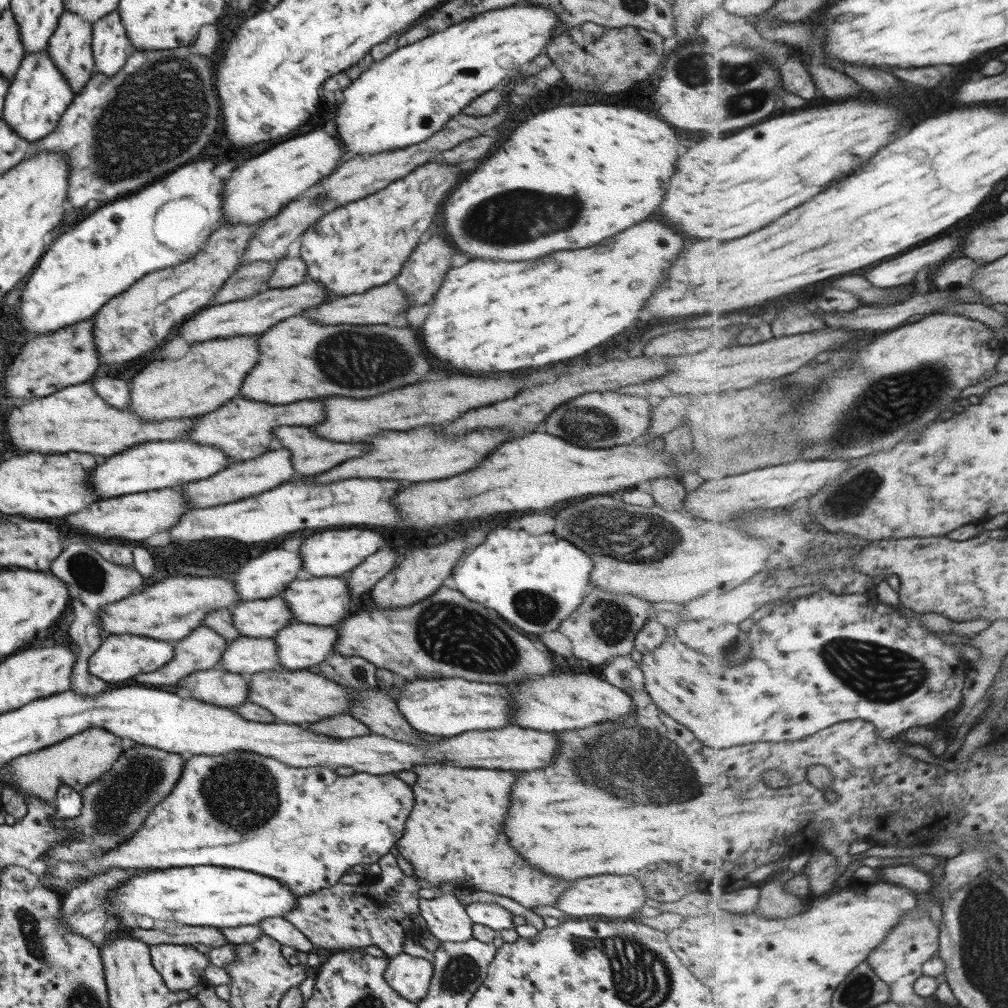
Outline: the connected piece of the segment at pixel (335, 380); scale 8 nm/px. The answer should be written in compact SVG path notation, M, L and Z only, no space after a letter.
M294 315L278 321L274 327L268 328L259 336L258 352L260 358L252 372L244 378L240 388L242 398L260 400L268 404L290 404L306 398L320 398L320 396L350 396L350 398L368 398L376 396L406 384L418 382L424 374L430 372L432 362L420 346L420 340L412 327L390 328L388 324L316 324L310 322L306 316Z

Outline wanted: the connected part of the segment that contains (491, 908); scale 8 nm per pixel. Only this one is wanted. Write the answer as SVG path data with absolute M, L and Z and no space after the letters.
M474 902L466 905L465 910L473 923L492 928L496 932L506 928L515 928L512 921L512 913L498 904Z

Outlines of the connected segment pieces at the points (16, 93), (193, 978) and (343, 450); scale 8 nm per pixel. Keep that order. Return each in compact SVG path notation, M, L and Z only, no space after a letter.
M40 50L34 54L25 54L22 64L8 87L8 95L4 97L2 120L18 132L20 138L33 143L48 136L58 126L60 117L74 100L74 92L68 80L62 76L60 68L48 56L48 50Z
M162 943L150 945L149 950L151 963L172 992L205 984L204 972L210 960L192 945Z
M276 428L276 432L272 434L280 442L280 446L288 448L292 454L290 460L294 470L306 476L322 474L352 456L352 444L340 444L318 438L308 428Z

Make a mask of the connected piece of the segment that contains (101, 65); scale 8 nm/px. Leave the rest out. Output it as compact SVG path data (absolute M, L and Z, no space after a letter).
M118 10L92 24L92 52L97 72L114 76L126 64L132 50Z

